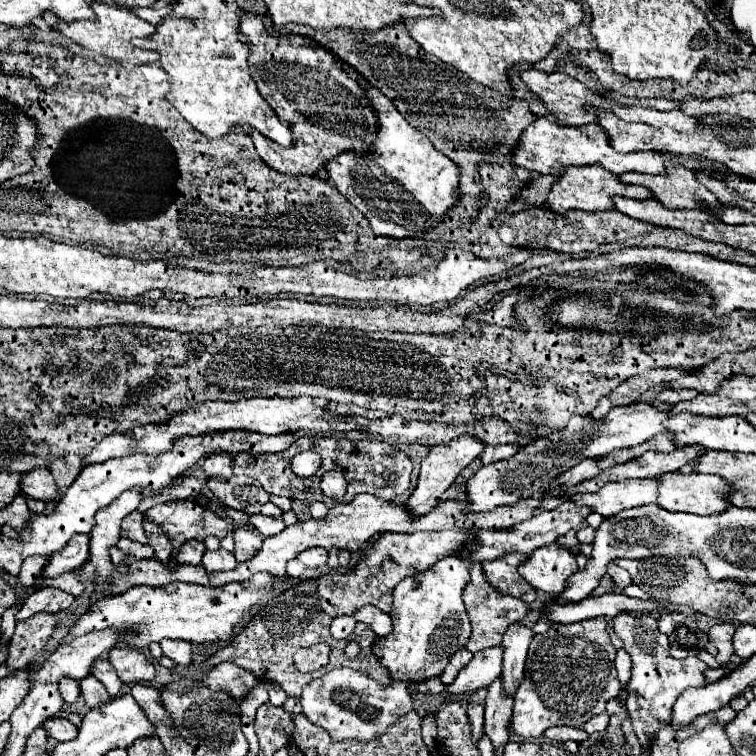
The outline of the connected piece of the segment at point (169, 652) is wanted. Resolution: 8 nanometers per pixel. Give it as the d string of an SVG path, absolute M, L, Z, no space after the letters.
M163 639L161 641L163 655L173 659L177 665L189 667L193 661L193 647L187 641L175 641L175 639Z

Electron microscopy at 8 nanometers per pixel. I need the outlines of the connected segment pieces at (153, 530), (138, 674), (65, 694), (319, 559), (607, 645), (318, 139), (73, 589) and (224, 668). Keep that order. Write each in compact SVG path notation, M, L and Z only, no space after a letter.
M145 521L145 535L147 535L147 545L151 545L155 551L153 557L161 563L167 563L167 559L171 557L171 543L167 535L161 529L157 529L155 523L149 525L149 521Z
M111 649L107 653L107 661L115 667L123 683L145 683L155 677L155 667L145 657L145 653L137 649Z
M61 677L61 685L59 685L59 693L63 697L65 703L75 703L79 697L79 681L73 681L71 677Z
M315 547L315 549L307 549L307 551L301 551L297 555L297 559L301 563L305 563L307 567L319 567L319 565L325 565L327 563L327 551L321 549L321 547Z
M603 617L577 623L553 623L547 633L535 635L525 663L525 679L513 697L513 733L539 737L553 725L583 727L591 717L605 713L607 701L623 689L613 661L615 647L609 641L607 621Z
M259 15L241 17L241 37L249 45L249 71L265 101L273 107L281 123L293 133L293 147L283 149L261 133L251 131L251 139L259 157L283 175L315 177L333 157L345 151L365 153L375 141L377 115L365 97L359 81L351 79L335 61L335 57L319 45L305 43L305 37L287 35L271 37Z
M63 573L61 577L51 579L49 585L51 585L51 587L57 587L57 589L63 589L63 591L75 595L75 597L79 597L79 595L83 593L83 589L85 589L85 585L77 579L75 573Z
M233 661L219 663L211 669L209 677L203 679L203 683L213 691L227 691L233 697L243 697L247 689L257 685L257 677L249 673L247 669L241 669L239 665L233 665Z

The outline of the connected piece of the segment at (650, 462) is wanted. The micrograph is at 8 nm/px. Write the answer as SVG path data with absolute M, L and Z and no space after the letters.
M687 445L687 447L679 447L673 453L655 453L655 451L647 451L641 457L619 465L619 479L627 479L627 477L661 477L661 473L671 473L675 469L681 469L685 463L689 463L691 459L703 455L705 451L699 445Z

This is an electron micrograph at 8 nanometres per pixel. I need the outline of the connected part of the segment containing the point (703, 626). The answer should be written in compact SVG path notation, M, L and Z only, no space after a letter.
M683 609L681 613L663 613L659 617L659 629L669 637L671 653L677 659L699 655L699 651L703 651L709 643L705 631L715 623L721 623L721 620Z

